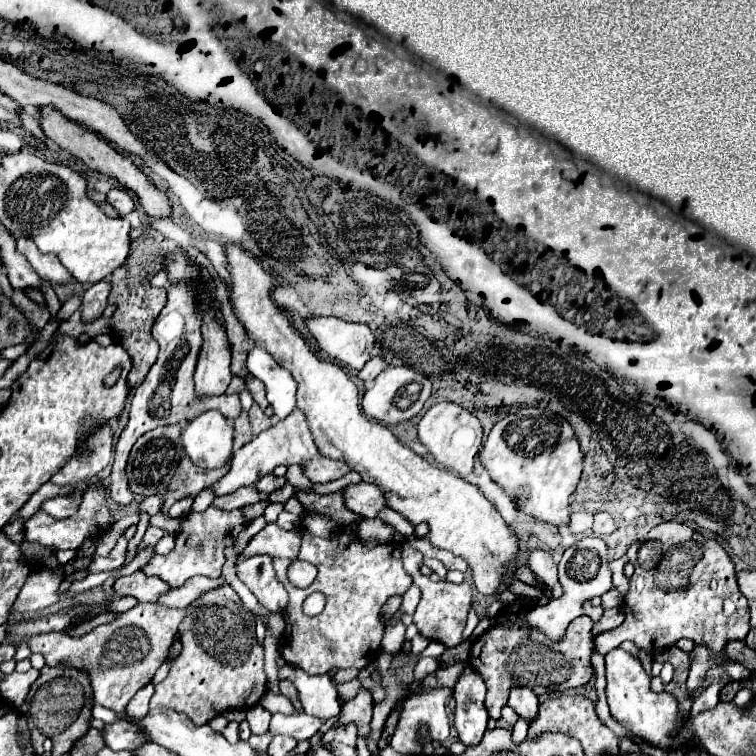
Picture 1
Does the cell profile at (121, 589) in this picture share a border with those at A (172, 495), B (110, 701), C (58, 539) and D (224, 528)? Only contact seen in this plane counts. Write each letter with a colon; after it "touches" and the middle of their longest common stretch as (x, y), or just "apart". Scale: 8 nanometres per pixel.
A: apart
B: touches (147, 602)
C: apart
D: touches (156, 576)

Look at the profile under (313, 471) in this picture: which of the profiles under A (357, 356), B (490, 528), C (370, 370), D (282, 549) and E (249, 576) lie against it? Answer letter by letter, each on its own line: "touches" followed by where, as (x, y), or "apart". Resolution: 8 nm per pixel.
A: apart
B: touches (336, 460)
C: apart
D: apart
E: apart

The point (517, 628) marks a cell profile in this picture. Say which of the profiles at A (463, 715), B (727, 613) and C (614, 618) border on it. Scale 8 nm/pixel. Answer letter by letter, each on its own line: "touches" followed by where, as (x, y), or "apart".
A: touches (485, 686)
B: touches (593, 644)
C: touches (590, 631)

